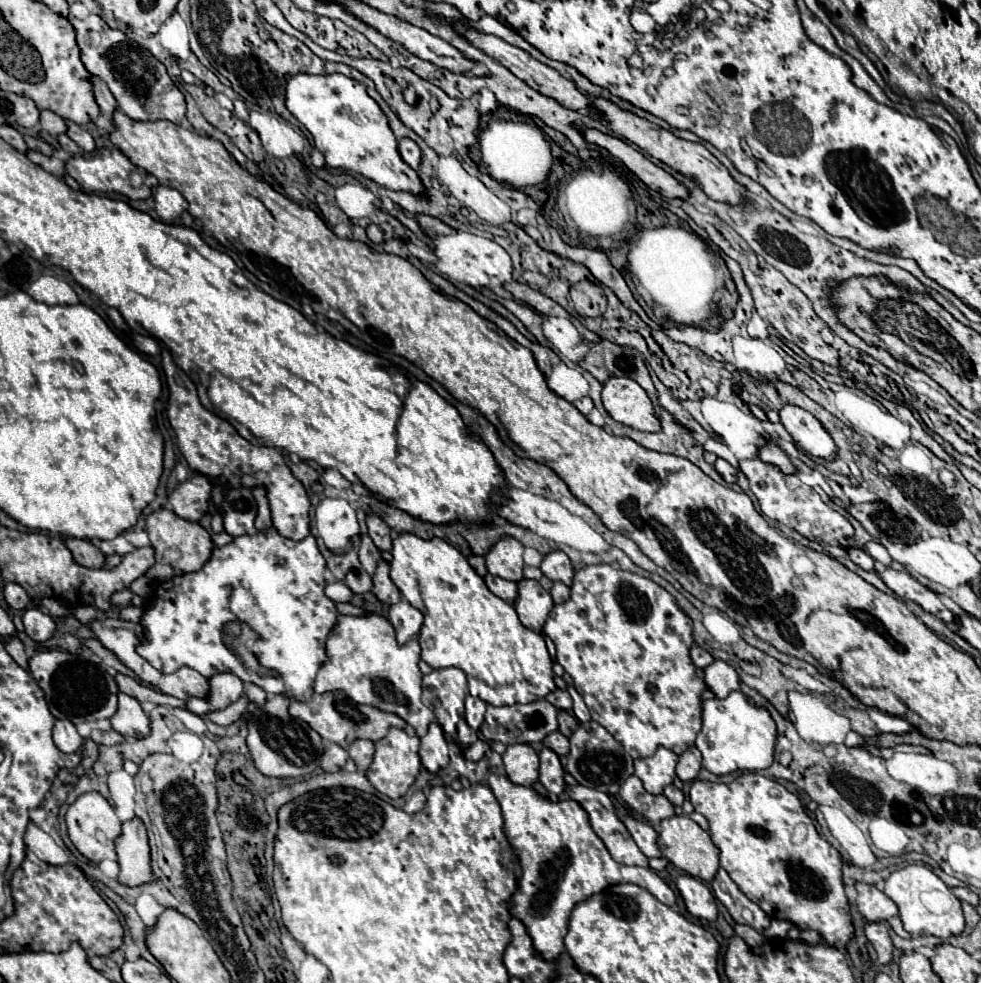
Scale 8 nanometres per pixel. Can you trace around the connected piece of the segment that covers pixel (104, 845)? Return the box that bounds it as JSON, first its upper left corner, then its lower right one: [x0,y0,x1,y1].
[66,791,120,861]

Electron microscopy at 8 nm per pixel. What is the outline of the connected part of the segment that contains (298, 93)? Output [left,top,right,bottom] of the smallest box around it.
[286,73,428,197]

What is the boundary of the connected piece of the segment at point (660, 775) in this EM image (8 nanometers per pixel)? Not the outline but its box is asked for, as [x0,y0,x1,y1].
[634,747,678,795]

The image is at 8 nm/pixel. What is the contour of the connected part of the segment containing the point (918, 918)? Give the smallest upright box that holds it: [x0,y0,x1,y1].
[884,863,964,939]

